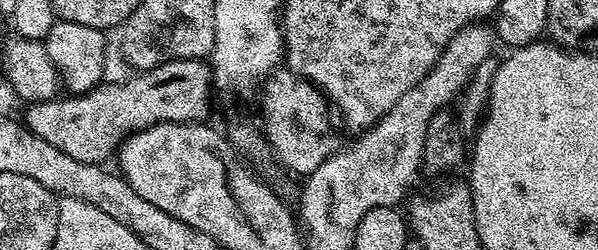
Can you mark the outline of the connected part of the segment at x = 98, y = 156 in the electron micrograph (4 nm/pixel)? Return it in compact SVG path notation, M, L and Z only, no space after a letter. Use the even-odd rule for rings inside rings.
M99 86L94 87L83 94L68 94L63 98L38 102L27 105L23 110L22 123L25 128L50 142L62 154L70 154L77 162L90 162L91 164L103 165L104 160L108 160L117 155L121 144L114 140L108 130L104 128L104 118L106 118L106 104L104 104L104 94Z

